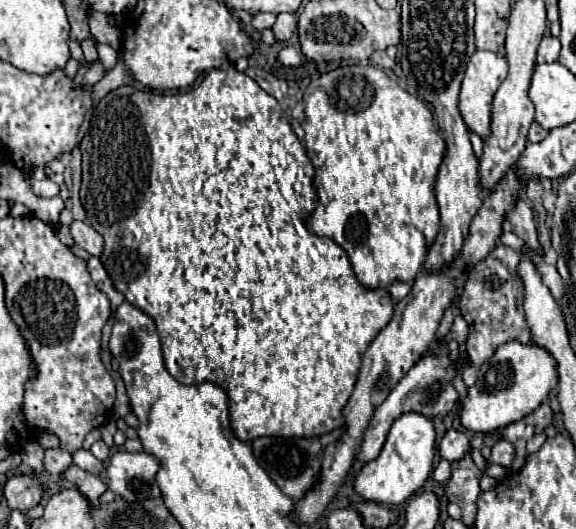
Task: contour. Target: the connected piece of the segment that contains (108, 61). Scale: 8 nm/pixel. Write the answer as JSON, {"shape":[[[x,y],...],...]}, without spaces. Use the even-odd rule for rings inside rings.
{"shape":[[[98,45],[98,57],[100,57],[100,63],[104,65],[104,71],[112,71],[116,61],[118,61],[118,53],[112,51],[108,45]]]}

